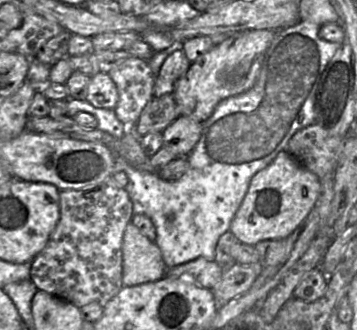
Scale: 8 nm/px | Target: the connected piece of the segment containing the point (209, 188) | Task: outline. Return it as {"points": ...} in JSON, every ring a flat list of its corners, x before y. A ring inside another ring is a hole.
{"points":[[299,21,276,31,265,54,257,83,249,91,221,101,211,117,203,122,201,137,187,156,188,170,179,180,163,180,158,173,137,170,119,158,116,171,122,170,127,174,125,189,132,202,133,214,143,214,151,219,156,229,155,243,161,250,167,270,197,258,215,260,217,243,229,231,252,178,280,152,287,151,295,133,316,123,318,84,327,65,341,47,340,44,322,39,319,29,318,24]]}

